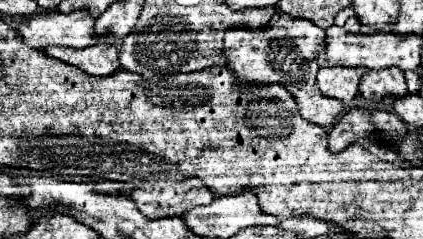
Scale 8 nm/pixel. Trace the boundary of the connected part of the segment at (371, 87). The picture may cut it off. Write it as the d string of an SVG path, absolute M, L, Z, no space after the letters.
M387 68L387 70L369 70L359 86L359 94L369 100L377 102L385 96L405 96L407 94L407 84L403 78L403 72L397 68Z

